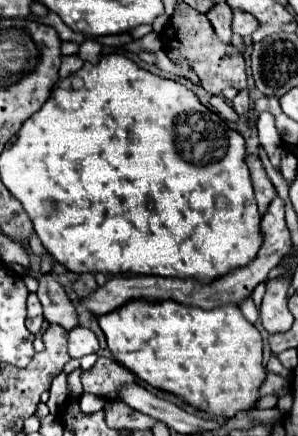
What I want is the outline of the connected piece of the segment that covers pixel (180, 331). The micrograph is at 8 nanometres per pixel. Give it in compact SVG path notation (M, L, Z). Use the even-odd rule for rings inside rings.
M131 299L125 305L105 315L99 315L99 327L103 329L109 351L113 353L117 363L133 371L143 383L159 391L173 393L193 407L229 419L241 409L253 409L255 403L259 401L259 385L265 379L265 367L261 365L263 357L261 335L255 329L255 325L249 323L243 317L241 309L233 303L223 303L215 309L199 309L179 305L173 299L167 301Z

